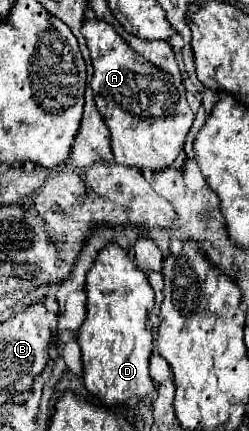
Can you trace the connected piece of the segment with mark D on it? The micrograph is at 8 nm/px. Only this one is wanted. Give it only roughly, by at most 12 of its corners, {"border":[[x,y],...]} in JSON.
{"border":[[108,245],[86,275],[76,333],[106,407],[156,391],[154,291]]}

